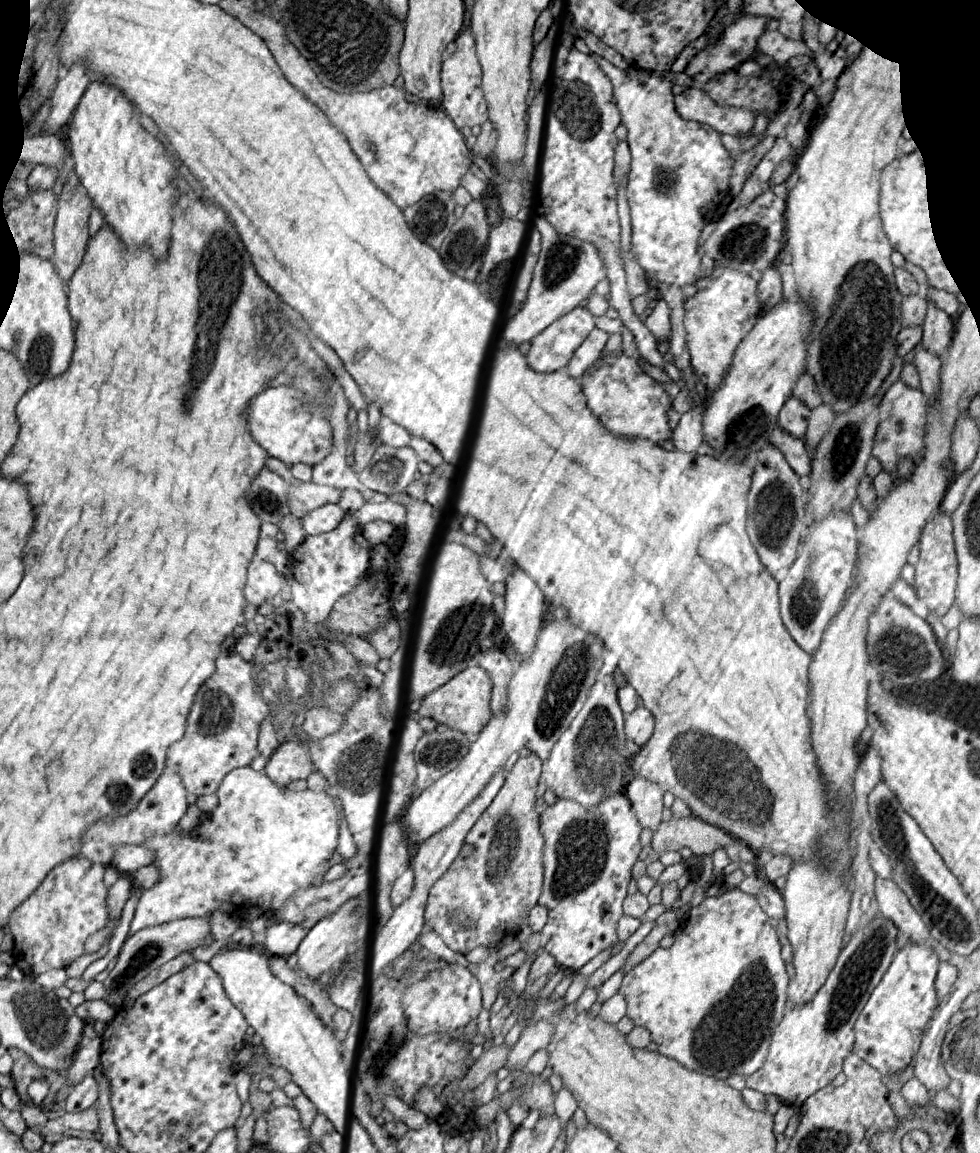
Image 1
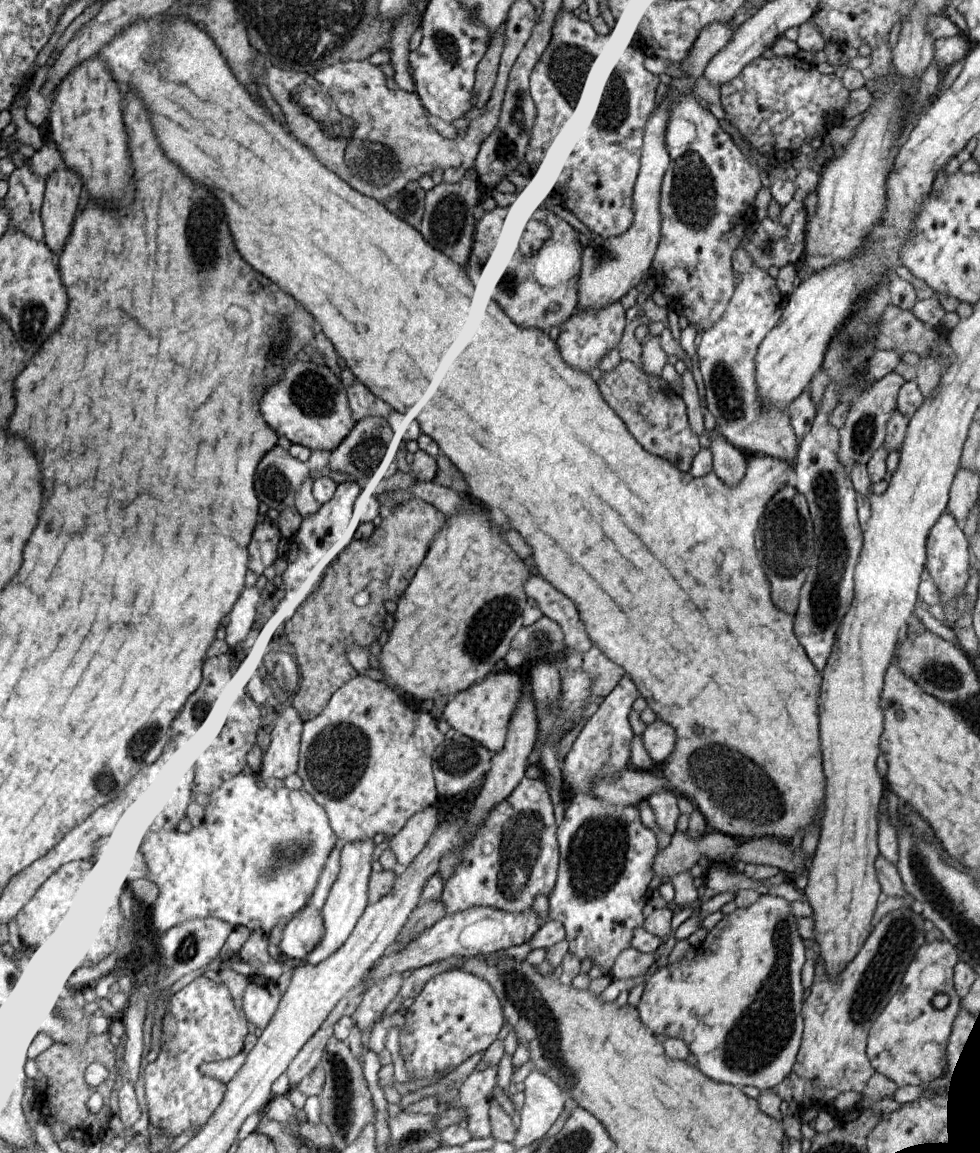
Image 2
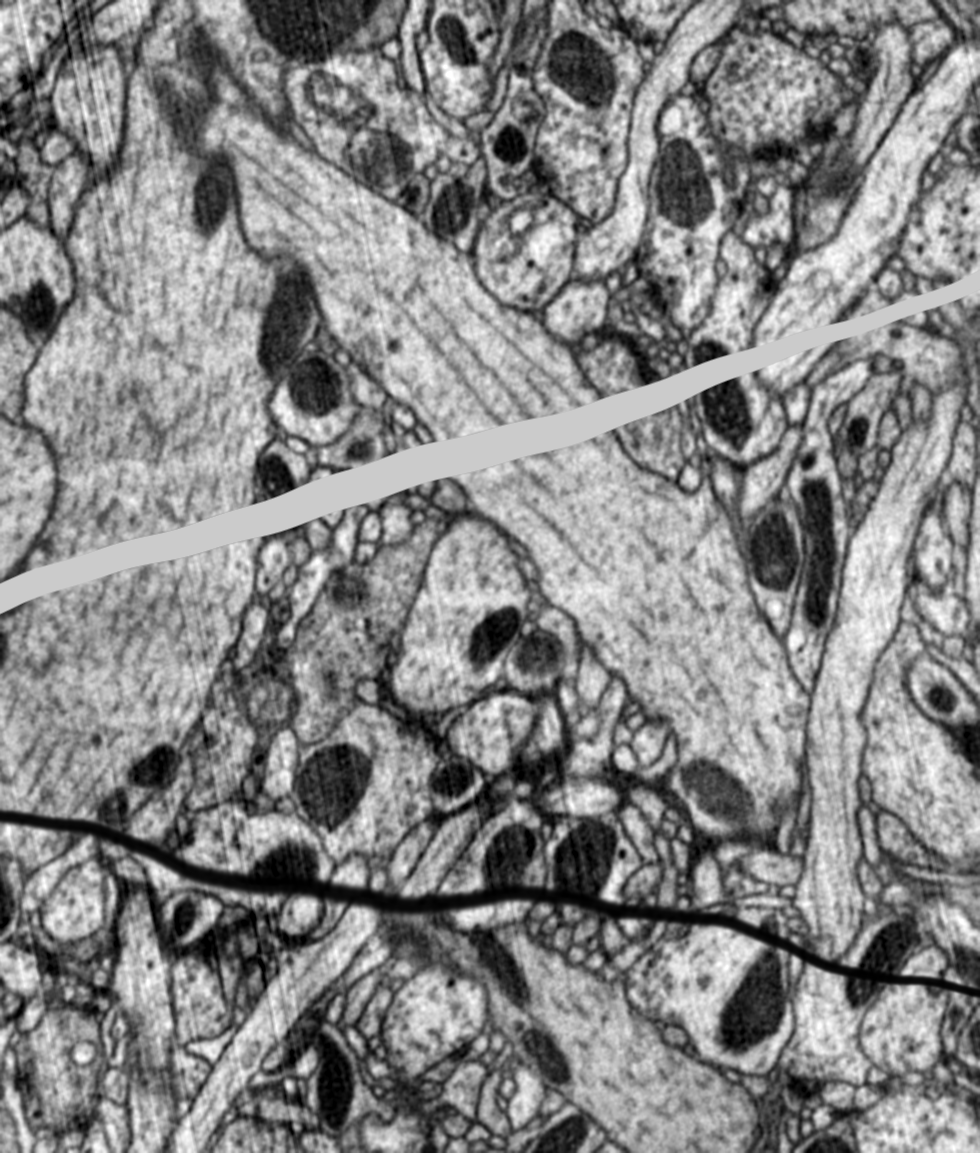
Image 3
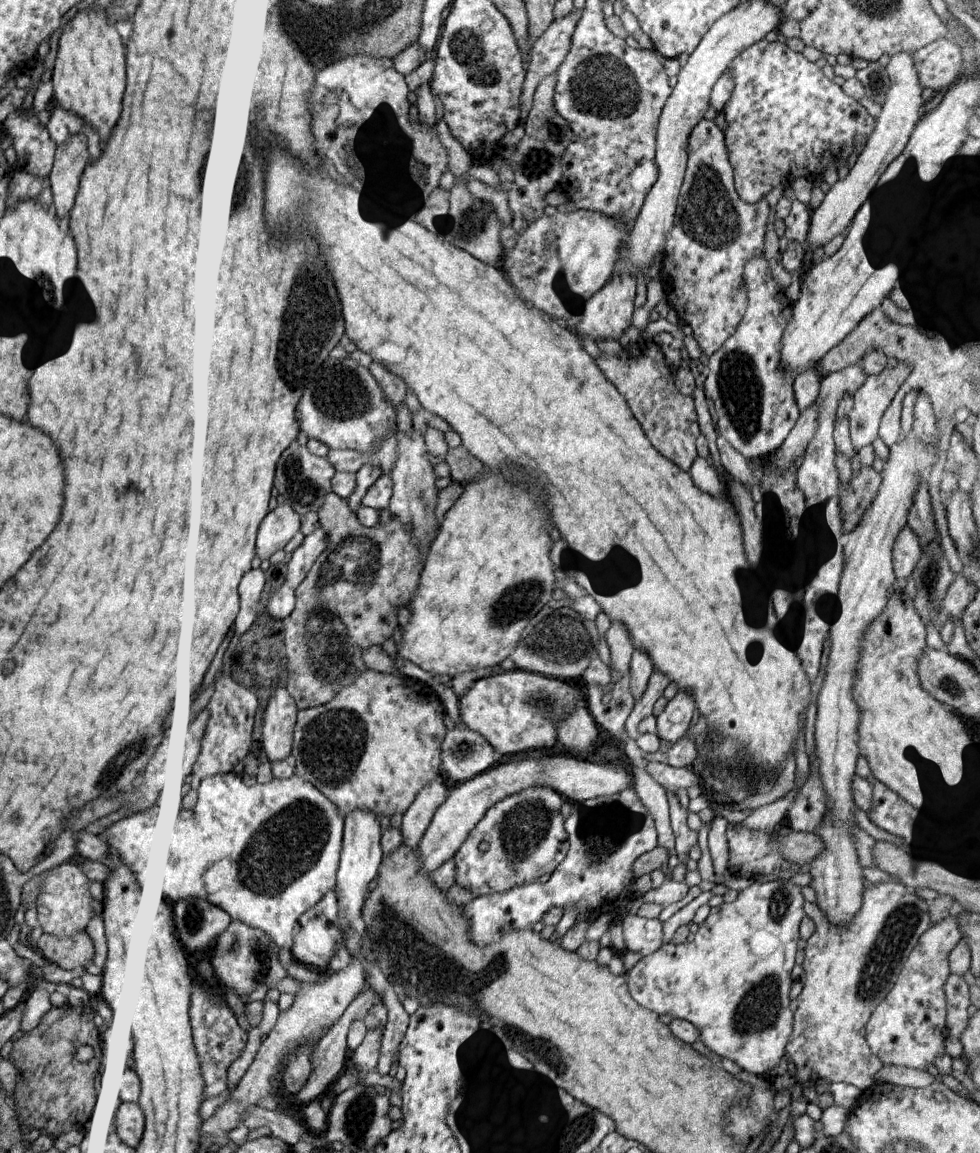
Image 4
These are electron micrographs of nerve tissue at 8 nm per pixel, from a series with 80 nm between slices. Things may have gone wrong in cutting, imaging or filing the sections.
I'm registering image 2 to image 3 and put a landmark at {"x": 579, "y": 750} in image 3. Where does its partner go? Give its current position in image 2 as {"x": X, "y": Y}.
{"x": 589, "y": 739}

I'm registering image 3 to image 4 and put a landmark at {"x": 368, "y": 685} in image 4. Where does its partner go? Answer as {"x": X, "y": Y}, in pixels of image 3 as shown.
{"x": 371, "y": 722}

